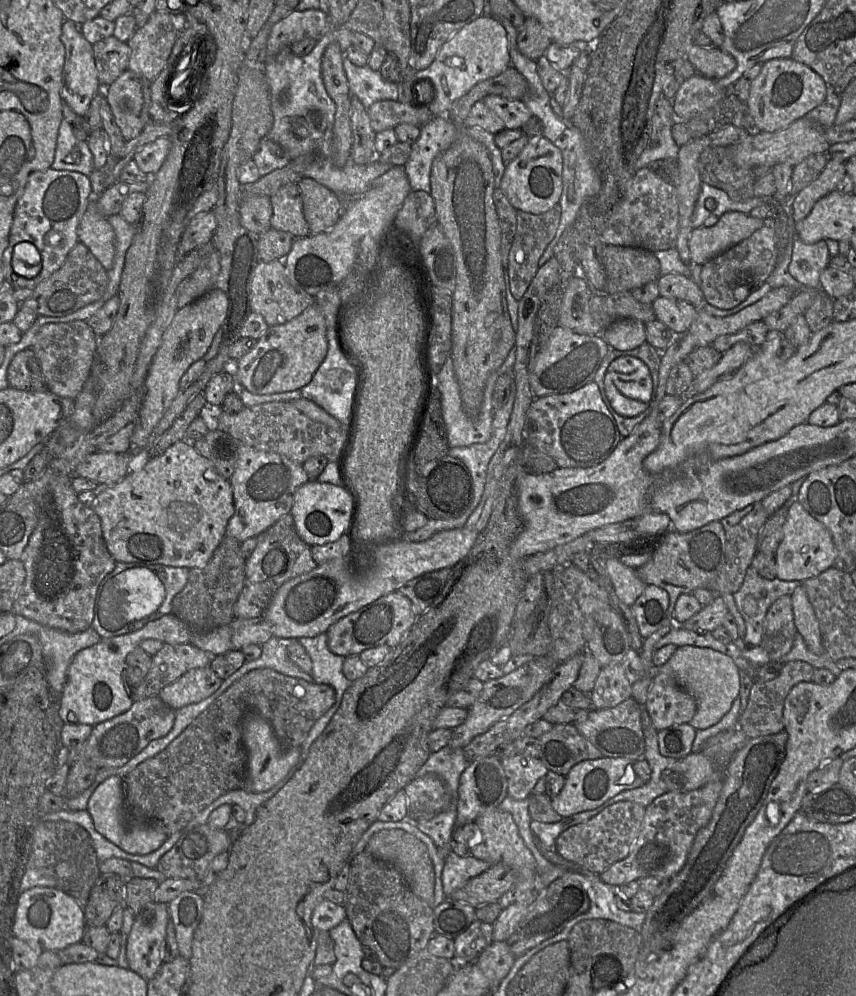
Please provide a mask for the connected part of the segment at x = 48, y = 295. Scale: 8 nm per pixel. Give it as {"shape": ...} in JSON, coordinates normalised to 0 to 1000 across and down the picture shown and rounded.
{"shape":[[[92,242],[78,256],[72,268],[41,288],[36,298],[25,304],[25,309],[39,312],[44,317],[76,317],[118,300],[126,284],[126,272],[105,250]]]}

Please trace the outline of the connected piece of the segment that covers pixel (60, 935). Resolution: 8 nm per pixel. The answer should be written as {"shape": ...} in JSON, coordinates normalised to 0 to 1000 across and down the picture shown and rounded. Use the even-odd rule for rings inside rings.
{"shape":[[[40,891],[23,898],[14,937],[20,942],[46,949],[50,955],[70,955],[96,946],[99,934],[98,912],[77,897],[57,891]]]}

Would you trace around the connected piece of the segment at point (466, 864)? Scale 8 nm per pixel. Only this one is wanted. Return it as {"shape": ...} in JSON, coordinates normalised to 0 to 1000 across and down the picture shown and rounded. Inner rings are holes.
{"shape":[[[527,854],[520,862],[516,877],[519,899],[523,902],[550,882],[561,879],[572,870],[572,866],[560,863],[550,857],[537,860]]]}

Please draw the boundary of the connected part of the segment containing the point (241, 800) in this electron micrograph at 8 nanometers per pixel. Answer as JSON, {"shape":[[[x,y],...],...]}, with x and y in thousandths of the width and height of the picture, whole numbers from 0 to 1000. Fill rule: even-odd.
{"shape":[[[346,768],[335,779],[315,793],[308,795],[293,795],[286,792],[275,792],[264,795],[258,801],[252,802],[252,808],[279,808],[287,815],[287,823],[283,829],[292,828],[298,821],[299,813],[308,805],[319,800],[346,776]]]}

